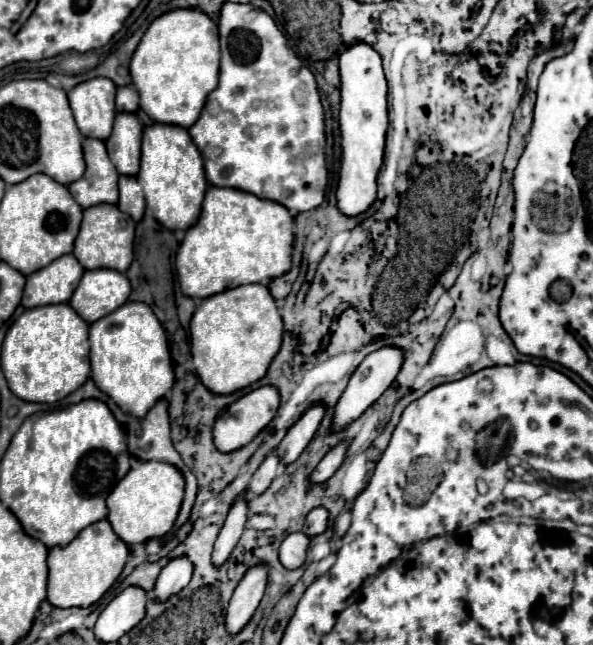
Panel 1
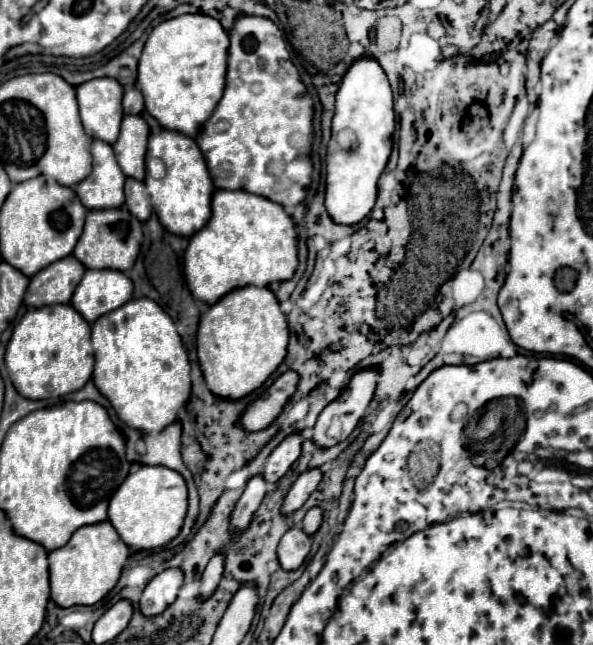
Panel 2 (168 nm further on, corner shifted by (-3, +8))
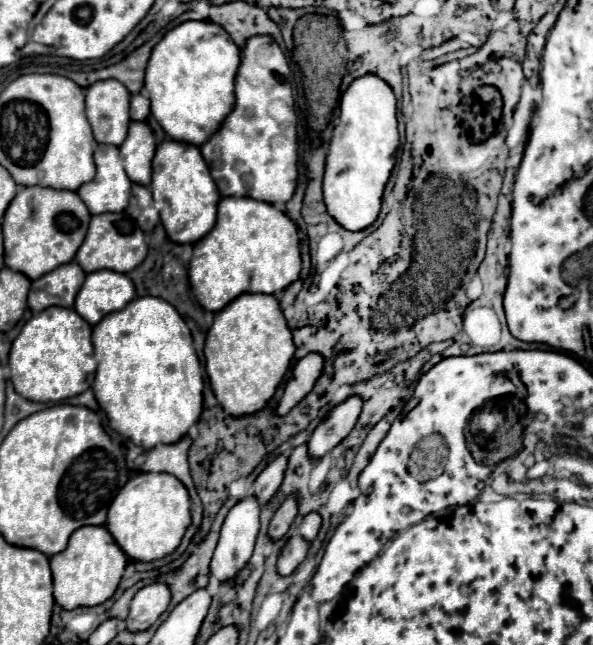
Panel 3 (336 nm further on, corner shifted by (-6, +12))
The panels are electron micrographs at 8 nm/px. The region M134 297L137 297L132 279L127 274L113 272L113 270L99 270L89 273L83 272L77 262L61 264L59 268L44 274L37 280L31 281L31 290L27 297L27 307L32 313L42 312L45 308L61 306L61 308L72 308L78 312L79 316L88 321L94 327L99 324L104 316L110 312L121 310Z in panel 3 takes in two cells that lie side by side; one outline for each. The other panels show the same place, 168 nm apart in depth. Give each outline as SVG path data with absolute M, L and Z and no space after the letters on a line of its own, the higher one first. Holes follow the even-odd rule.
M77 262L61 264L52 272L31 281L27 307L32 313L42 312L45 308L52 306L72 308L77 293L85 281L85 276L87 274Z
M99 270L85 276L77 293L74 310L94 327L110 312L121 310L137 297L132 279L113 270Z

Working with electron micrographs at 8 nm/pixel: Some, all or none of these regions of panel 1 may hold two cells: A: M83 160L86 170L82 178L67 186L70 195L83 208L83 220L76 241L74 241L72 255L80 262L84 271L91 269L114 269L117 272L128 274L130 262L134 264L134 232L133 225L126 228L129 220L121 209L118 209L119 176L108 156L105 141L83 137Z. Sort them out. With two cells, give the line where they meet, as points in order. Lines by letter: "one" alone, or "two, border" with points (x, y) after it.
A: two, border (116, 205), (98, 203), (83, 209)

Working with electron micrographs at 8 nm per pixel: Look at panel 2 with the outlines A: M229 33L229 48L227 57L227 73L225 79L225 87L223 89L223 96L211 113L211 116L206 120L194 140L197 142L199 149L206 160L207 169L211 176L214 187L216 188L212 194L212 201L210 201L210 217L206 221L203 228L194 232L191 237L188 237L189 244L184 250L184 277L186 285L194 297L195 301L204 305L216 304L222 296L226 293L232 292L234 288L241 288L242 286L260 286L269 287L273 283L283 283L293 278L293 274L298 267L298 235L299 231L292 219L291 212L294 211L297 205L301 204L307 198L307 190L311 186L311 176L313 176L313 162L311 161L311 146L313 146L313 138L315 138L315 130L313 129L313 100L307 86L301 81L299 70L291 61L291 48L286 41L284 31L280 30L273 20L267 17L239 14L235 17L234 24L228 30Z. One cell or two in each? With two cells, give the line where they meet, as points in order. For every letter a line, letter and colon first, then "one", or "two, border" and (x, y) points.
A: two, border (216, 189), (244, 189), (276, 201), (290, 212)

